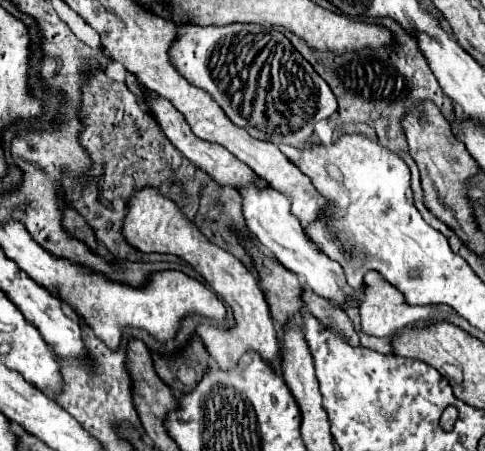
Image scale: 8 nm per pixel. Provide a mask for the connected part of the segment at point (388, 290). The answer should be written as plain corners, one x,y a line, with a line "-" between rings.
367,273
365,275
365,285
367,285
367,291
365,291
365,297
359,305
359,311
361,311
361,331
365,335
373,335
373,337
387,337
387,335
393,335
395,331
415,323
415,321
425,321
431,317
433,309
445,309
445,311
453,311
449,309
447,305
429,305
429,307
411,307
405,303
403,295
399,291
395,291
395,287
391,287
389,283
385,283
381,279
381,275
375,275
375,273

